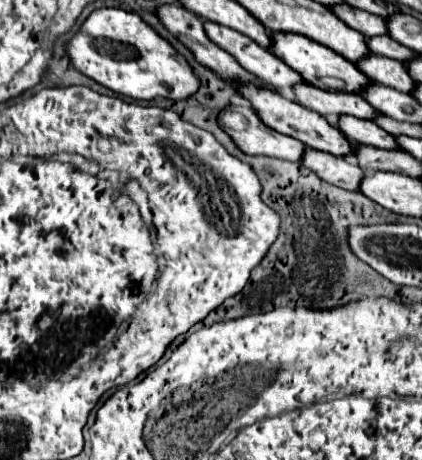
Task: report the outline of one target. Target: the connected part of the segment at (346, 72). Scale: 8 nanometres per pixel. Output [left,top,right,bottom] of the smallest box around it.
[272,33,374,93]

